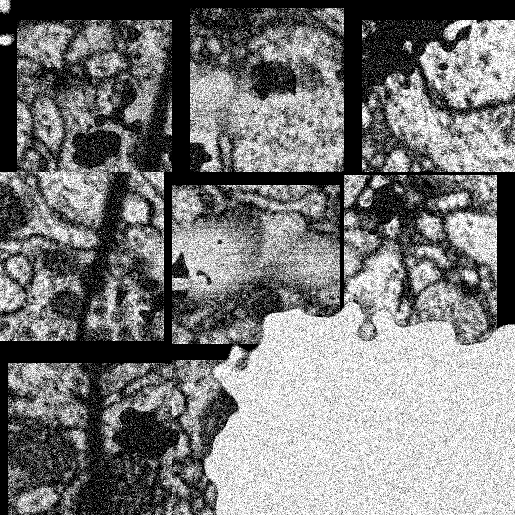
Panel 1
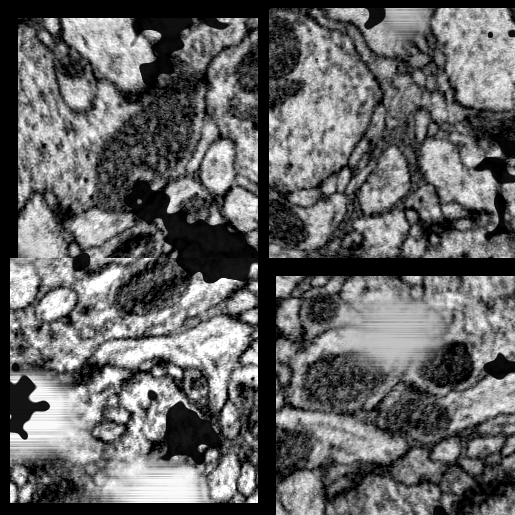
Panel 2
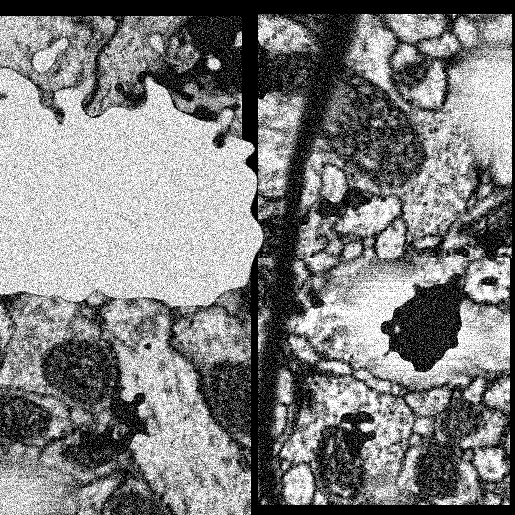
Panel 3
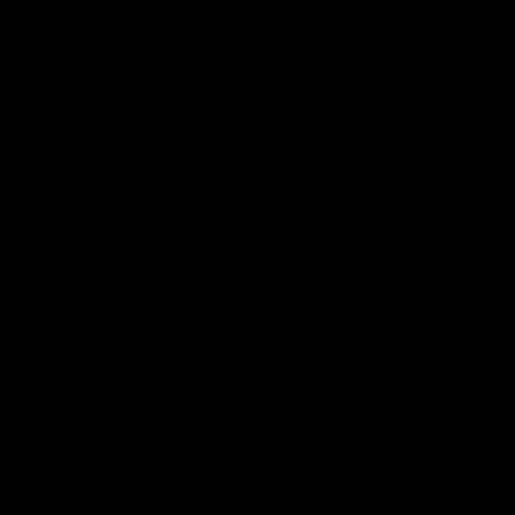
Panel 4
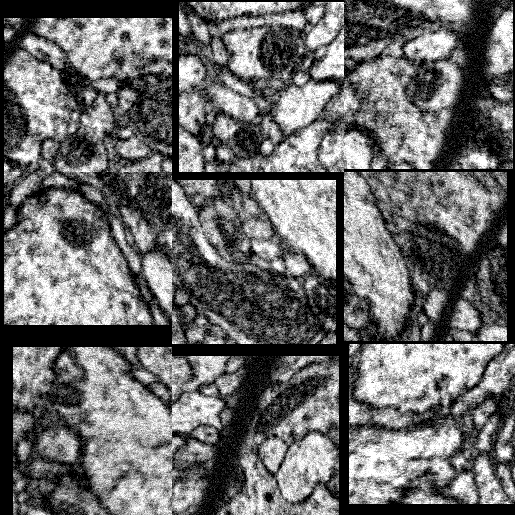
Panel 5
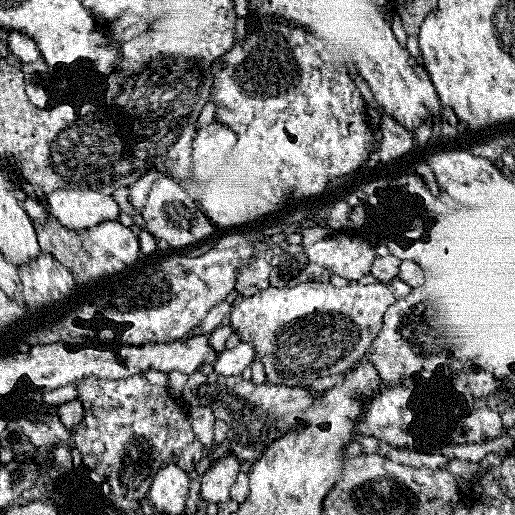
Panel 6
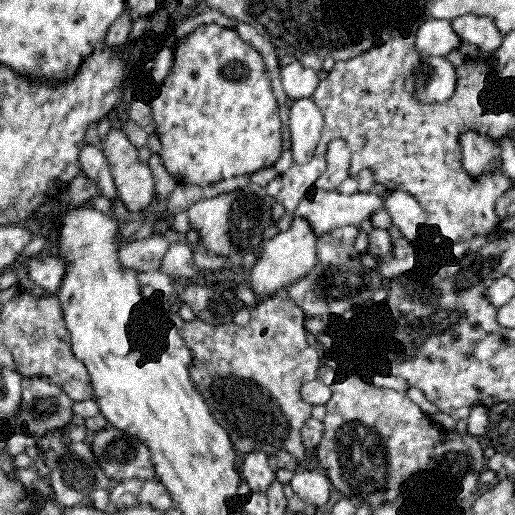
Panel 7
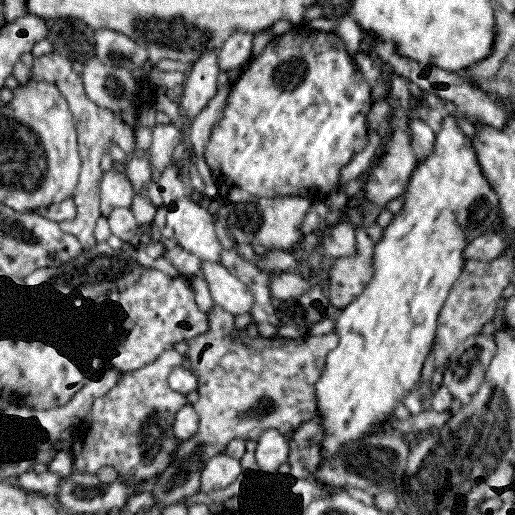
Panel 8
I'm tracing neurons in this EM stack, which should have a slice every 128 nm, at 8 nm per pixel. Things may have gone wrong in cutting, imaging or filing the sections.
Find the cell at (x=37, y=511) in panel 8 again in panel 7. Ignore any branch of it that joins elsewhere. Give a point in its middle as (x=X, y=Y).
(x=496, y=510)

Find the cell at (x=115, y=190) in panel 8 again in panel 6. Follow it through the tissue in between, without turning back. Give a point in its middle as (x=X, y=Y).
(x=109, y=260)

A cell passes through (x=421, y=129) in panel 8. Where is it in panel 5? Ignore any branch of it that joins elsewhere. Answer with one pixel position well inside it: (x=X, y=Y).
(x=462, y=489)

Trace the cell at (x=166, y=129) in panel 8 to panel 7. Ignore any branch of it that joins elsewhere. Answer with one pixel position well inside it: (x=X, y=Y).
(x=338, y=153)

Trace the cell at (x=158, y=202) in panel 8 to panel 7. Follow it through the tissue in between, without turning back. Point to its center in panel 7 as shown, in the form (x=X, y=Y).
(x=414, y=148)

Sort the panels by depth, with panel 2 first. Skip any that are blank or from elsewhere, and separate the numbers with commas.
2, 6, 3, 1, 7, 5, 8

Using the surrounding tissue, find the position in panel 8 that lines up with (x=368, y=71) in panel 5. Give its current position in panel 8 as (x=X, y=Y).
(x=154, y=70)

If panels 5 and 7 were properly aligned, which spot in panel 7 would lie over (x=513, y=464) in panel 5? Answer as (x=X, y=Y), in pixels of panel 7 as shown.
(x=141, y=120)

